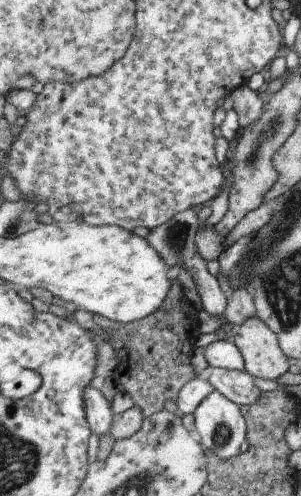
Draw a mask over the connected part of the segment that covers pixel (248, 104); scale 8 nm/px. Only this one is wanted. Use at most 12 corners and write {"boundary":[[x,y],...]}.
{"boundary":[[246,84],[231,97],[238,135],[262,115],[259,91]]}

